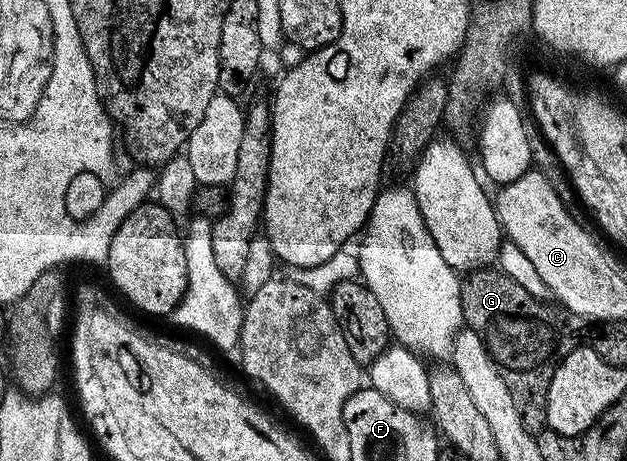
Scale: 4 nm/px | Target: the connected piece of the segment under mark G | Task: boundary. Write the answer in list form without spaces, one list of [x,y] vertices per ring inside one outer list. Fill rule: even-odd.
[[[500,270],[468,273],[461,280],[461,300],[464,327],[482,339],[490,358],[504,373],[523,429],[532,434],[546,431],[547,390],[551,378],[559,362],[579,344],[573,329],[574,317],[556,303],[532,297]]]

